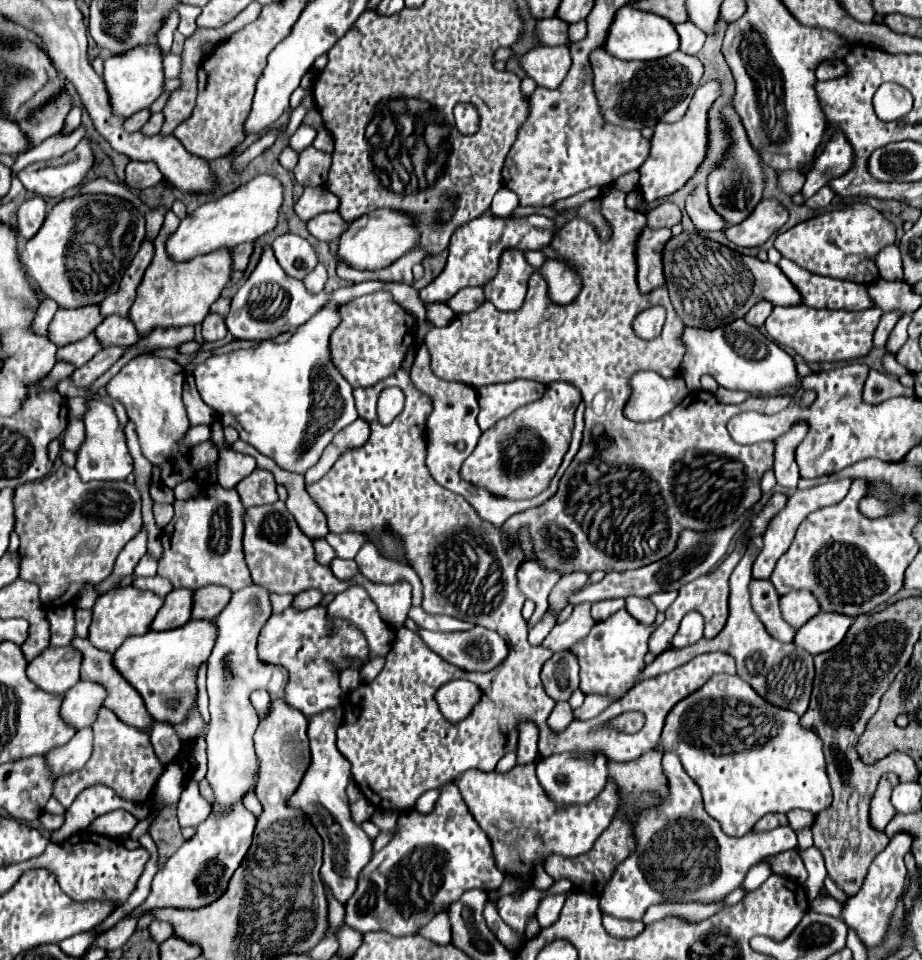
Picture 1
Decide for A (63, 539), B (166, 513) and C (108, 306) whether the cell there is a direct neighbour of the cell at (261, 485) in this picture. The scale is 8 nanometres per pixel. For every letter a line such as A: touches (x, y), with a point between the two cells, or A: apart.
A: apart
B: apart
C: apart

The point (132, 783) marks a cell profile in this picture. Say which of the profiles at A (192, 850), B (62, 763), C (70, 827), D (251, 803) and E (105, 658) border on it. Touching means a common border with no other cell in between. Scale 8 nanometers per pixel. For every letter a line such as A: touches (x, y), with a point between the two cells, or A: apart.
A: apart
B: touches (86, 761)
C: touches (111, 789)
D: apart
E: touches (123, 720)

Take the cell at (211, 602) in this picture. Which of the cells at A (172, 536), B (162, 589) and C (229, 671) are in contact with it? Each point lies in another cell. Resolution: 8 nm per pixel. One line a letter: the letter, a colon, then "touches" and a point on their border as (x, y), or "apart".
A: touches (214, 584)
B: apart
C: touches (225, 606)

